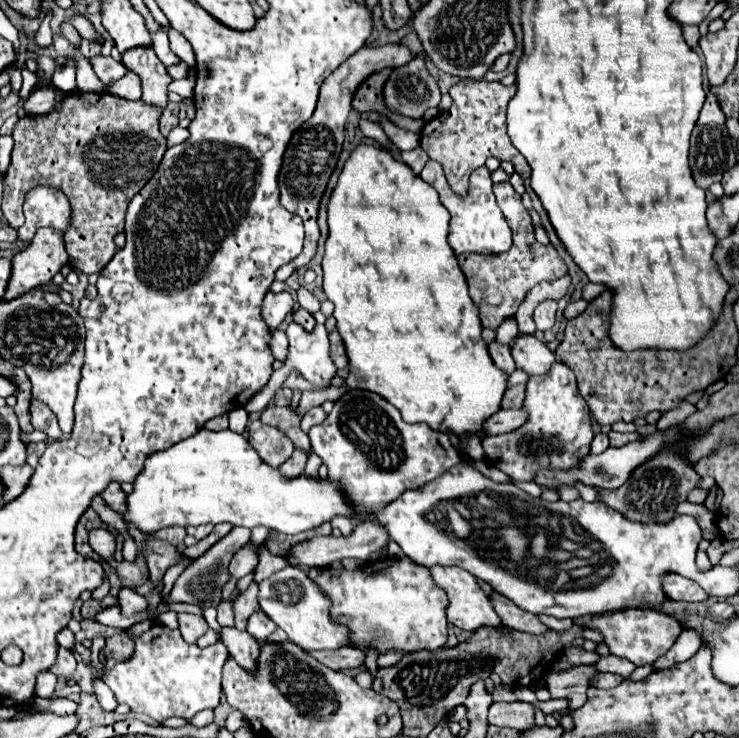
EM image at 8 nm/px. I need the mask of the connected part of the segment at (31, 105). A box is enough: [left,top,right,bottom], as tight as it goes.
[23,87,53,115]

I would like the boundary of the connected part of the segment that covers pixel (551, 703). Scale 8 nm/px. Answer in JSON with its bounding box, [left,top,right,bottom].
[537,699,569,715]

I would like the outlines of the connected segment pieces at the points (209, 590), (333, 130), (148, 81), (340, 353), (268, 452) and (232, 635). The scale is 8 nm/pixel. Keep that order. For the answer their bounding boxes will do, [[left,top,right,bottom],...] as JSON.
[[167,527,251,607],[277,45,413,281],[121,45,171,109],[329,331,349,369],[249,421,293,467],[221,627,259,671]]

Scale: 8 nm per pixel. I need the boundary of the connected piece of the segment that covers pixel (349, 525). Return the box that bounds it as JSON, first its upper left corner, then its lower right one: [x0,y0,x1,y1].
[332,516,355,536]

